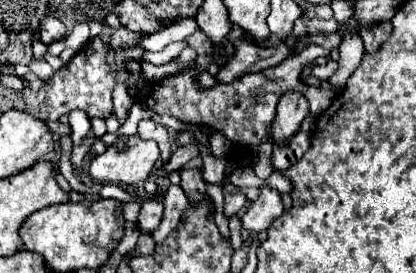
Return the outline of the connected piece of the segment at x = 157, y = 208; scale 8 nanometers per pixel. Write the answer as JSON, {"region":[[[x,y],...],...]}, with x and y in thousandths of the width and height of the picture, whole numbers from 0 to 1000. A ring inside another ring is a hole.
{"region":[[[358,729],[339,751],[339,780],[334,780],[334,824],[363,853],[368,839],[377,839],[387,795],[392,795],[392,736],[387,729]]]}

